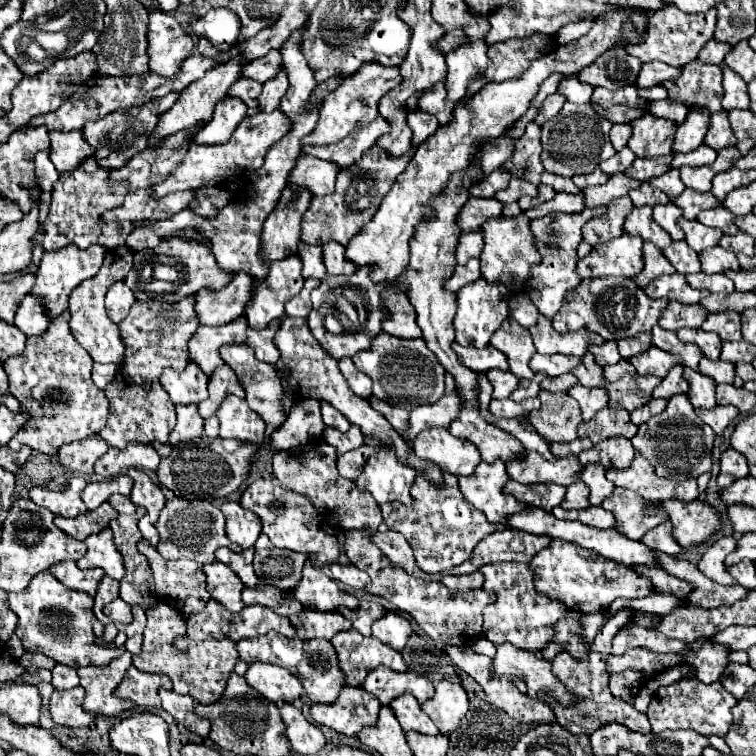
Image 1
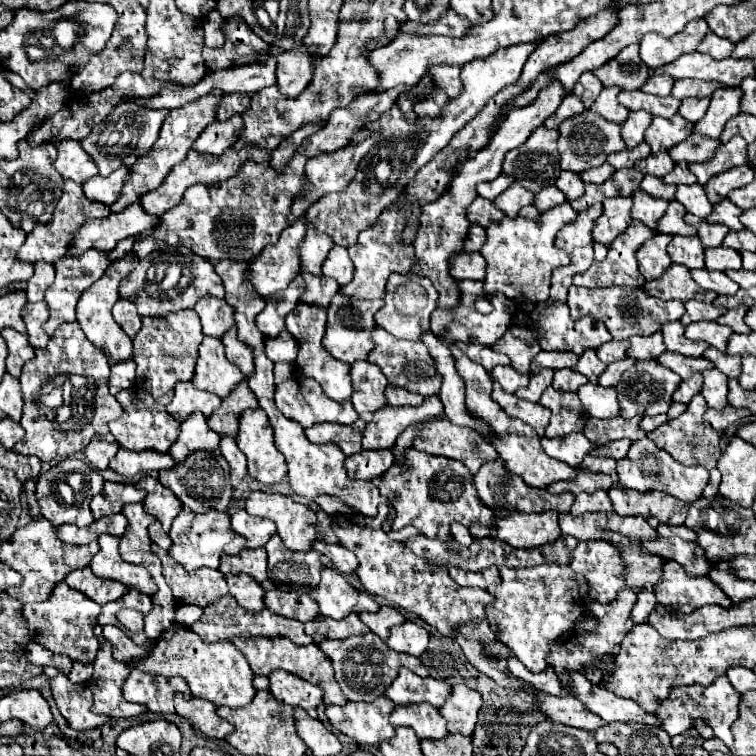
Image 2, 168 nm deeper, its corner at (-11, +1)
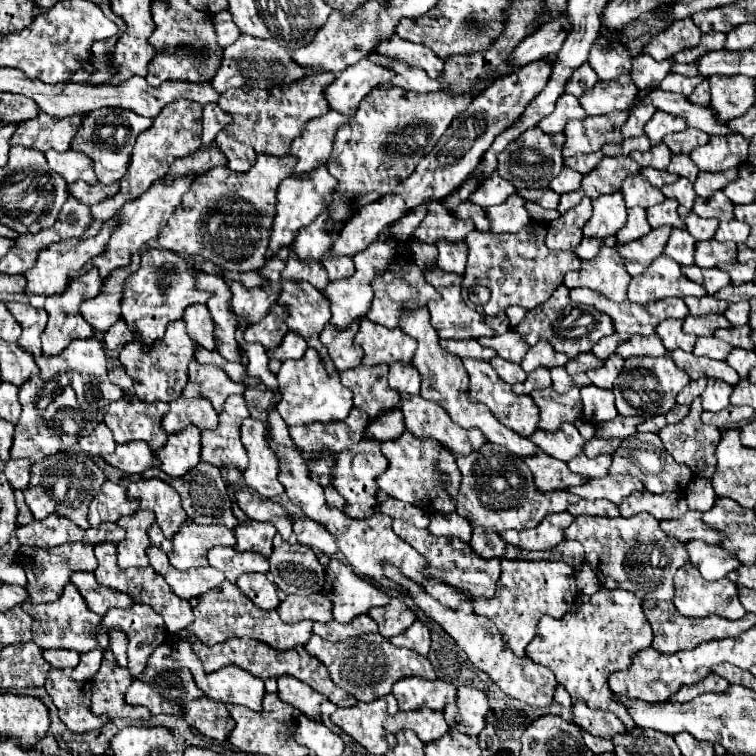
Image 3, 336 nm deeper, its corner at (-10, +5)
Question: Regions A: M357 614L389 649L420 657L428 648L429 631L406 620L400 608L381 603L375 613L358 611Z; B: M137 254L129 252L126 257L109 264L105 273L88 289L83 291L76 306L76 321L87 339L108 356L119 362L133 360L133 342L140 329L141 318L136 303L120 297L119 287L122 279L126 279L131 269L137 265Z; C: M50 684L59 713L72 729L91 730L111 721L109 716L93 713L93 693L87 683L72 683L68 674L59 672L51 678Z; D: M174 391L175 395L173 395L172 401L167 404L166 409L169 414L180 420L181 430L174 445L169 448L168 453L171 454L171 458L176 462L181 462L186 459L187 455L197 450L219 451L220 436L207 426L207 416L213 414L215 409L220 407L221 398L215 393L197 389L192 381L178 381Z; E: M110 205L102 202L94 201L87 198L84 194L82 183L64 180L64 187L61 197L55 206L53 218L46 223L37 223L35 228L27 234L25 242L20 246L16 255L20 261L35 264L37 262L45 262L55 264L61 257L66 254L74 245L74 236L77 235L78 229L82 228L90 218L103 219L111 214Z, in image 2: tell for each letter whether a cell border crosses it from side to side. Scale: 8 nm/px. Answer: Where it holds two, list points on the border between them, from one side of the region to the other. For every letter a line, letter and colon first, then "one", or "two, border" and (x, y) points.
A: two, border (405, 620), (395, 624), (389, 630), (386, 642)
B: two, border (120, 298), (114, 303), (111, 315), (116, 323), (131, 337)
C: one
D: two, border (206, 416), (202, 412), (196, 411), (191, 412), (180, 420)
E: one

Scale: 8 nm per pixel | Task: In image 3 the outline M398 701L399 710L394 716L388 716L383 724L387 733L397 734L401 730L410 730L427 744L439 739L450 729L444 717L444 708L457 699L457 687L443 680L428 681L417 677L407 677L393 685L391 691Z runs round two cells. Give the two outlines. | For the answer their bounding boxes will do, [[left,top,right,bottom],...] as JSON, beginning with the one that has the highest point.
[[391,676,457,712],[383,709,450,744]]

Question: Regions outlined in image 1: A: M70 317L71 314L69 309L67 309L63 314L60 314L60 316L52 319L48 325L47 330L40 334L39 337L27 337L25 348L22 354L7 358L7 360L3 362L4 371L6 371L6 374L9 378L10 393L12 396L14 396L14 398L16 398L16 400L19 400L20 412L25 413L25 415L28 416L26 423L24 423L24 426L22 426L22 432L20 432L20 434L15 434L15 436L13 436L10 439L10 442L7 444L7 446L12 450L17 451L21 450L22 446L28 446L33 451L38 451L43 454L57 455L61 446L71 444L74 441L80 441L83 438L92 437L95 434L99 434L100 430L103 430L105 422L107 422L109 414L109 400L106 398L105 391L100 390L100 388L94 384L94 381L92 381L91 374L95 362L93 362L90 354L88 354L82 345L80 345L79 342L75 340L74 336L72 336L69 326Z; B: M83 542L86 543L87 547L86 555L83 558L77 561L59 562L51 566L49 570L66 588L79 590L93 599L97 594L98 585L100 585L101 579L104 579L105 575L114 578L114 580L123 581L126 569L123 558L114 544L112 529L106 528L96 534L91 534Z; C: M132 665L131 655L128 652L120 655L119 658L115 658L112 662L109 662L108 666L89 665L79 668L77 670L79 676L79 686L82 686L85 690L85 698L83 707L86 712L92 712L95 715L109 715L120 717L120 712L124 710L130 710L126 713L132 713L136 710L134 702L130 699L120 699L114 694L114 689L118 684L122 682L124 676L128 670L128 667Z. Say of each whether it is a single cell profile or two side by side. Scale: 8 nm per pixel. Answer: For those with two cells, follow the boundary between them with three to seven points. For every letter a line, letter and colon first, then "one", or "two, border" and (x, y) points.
A: one
B: two, border (76, 561), (75, 563), (80, 568), (99, 567), (105, 574)
C: one

